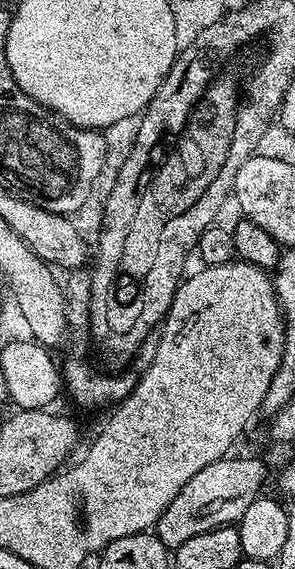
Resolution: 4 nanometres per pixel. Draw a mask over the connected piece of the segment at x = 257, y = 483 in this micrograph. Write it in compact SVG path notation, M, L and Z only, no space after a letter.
M226 455L215 463L207 463L203 471L191 475L183 491L171 499L167 511L161 513L155 532L158 539L169 548L177 549L191 535L203 535L203 531L217 529L221 525L231 525L241 520L243 511L251 507L256 497L262 496L269 469L257 457L233 457Z

